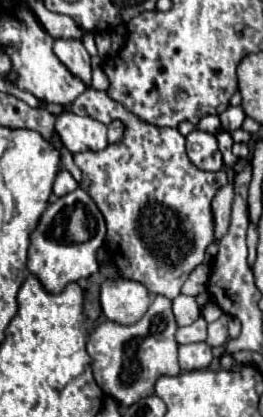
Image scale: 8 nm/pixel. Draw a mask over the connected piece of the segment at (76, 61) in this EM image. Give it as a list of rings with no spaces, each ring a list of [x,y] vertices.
[[[54,38],[52,50],[72,74],[76,74],[82,82],[90,86],[90,54],[86,52],[82,40]]]

